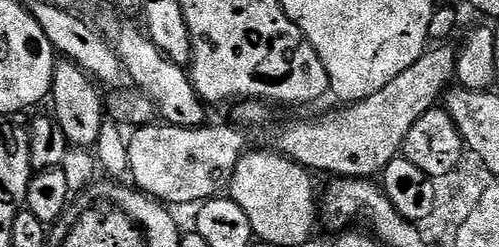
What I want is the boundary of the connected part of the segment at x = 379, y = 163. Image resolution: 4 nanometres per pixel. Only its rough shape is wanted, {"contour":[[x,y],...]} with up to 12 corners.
{"contour":[[427,50],[380,93],[286,123],[269,146],[311,172],[381,176],[455,82]]}

